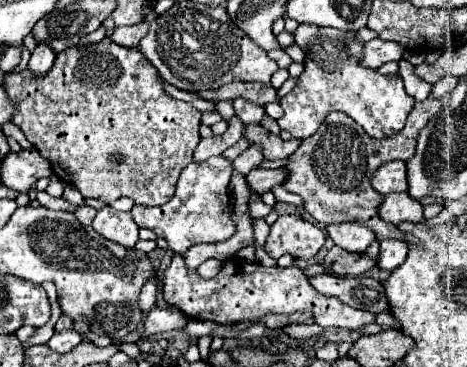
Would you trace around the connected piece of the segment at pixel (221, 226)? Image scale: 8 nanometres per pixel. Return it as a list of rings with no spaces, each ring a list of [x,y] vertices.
[[[210,157],[204,163],[190,163],[182,169],[176,195],[162,207],[134,207],[132,217],[138,227],[152,229],[158,237],[164,237],[174,253],[184,253],[196,243],[218,243],[232,237],[236,231],[232,223],[232,203],[228,195],[228,183],[232,177],[232,163],[226,157]]]

